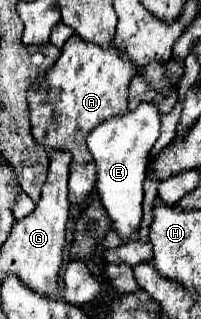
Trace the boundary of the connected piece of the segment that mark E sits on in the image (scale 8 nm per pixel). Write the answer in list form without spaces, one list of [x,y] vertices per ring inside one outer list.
[[[139,105],[135,111],[127,111],[113,121],[101,123],[87,137],[87,149],[97,165],[97,199],[101,201],[113,231],[121,239],[127,239],[139,229],[143,219],[143,181],[147,177],[149,151],[159,139],[159,111],[155,105]]]

